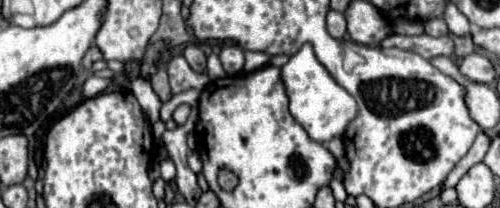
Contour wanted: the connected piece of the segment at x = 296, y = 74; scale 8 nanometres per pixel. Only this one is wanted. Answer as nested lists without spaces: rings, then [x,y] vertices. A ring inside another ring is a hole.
[[[305,44],[289,62],[281,68],[281,78],[285,82],[285,90],[289,96],[289,112],[291,116],[307,130],[307,134],[319,144],[329,142],[333,136],[343,136],[347,124],[357,114],[357,102],[353,96],[339,86],[325,66],[315,58],[313,46]]]

